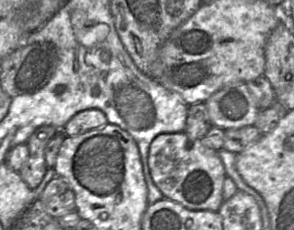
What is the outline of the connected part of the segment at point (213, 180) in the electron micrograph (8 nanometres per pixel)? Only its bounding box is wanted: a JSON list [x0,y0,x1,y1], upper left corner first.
[148,132,226,211]

